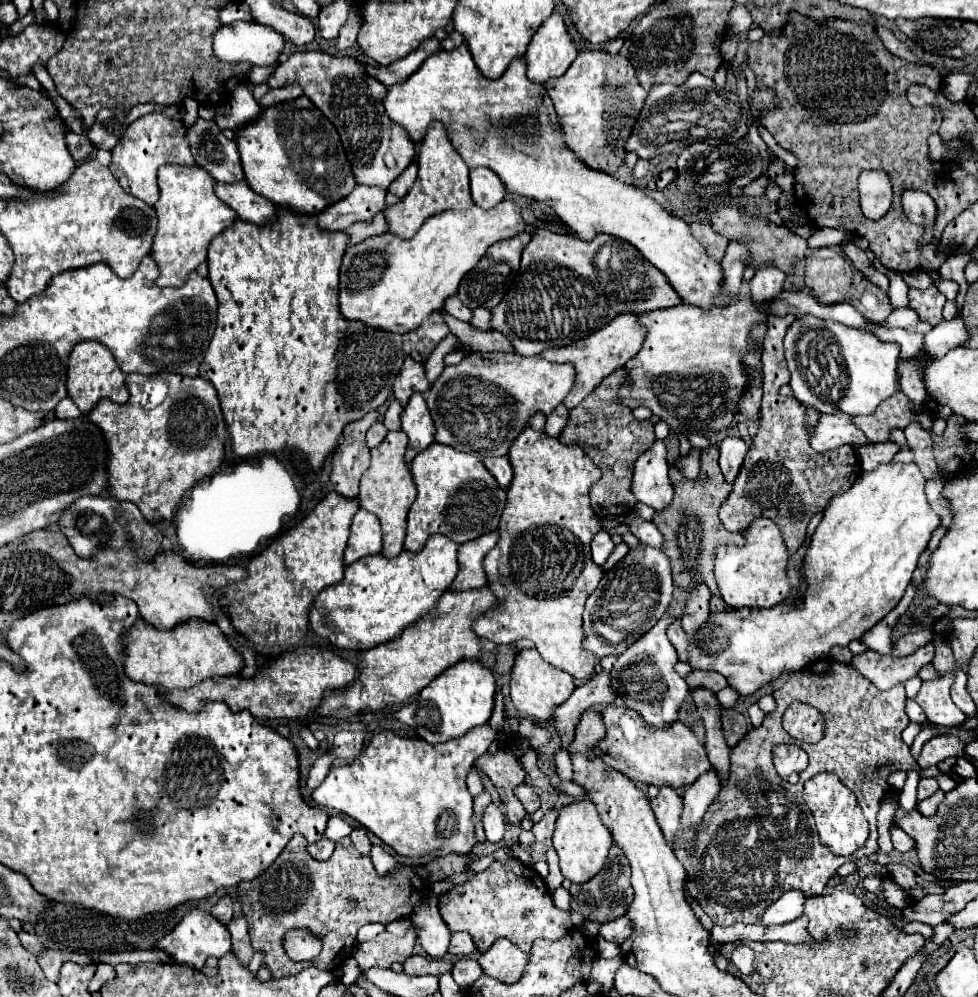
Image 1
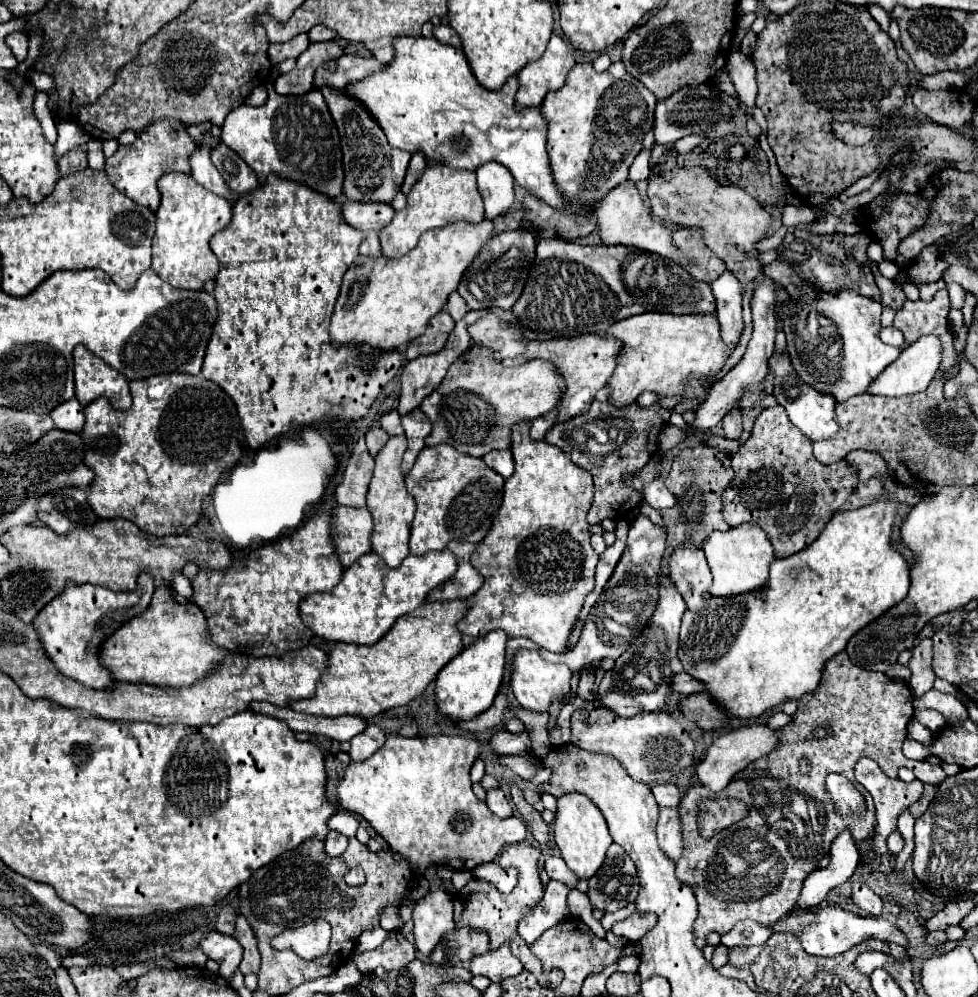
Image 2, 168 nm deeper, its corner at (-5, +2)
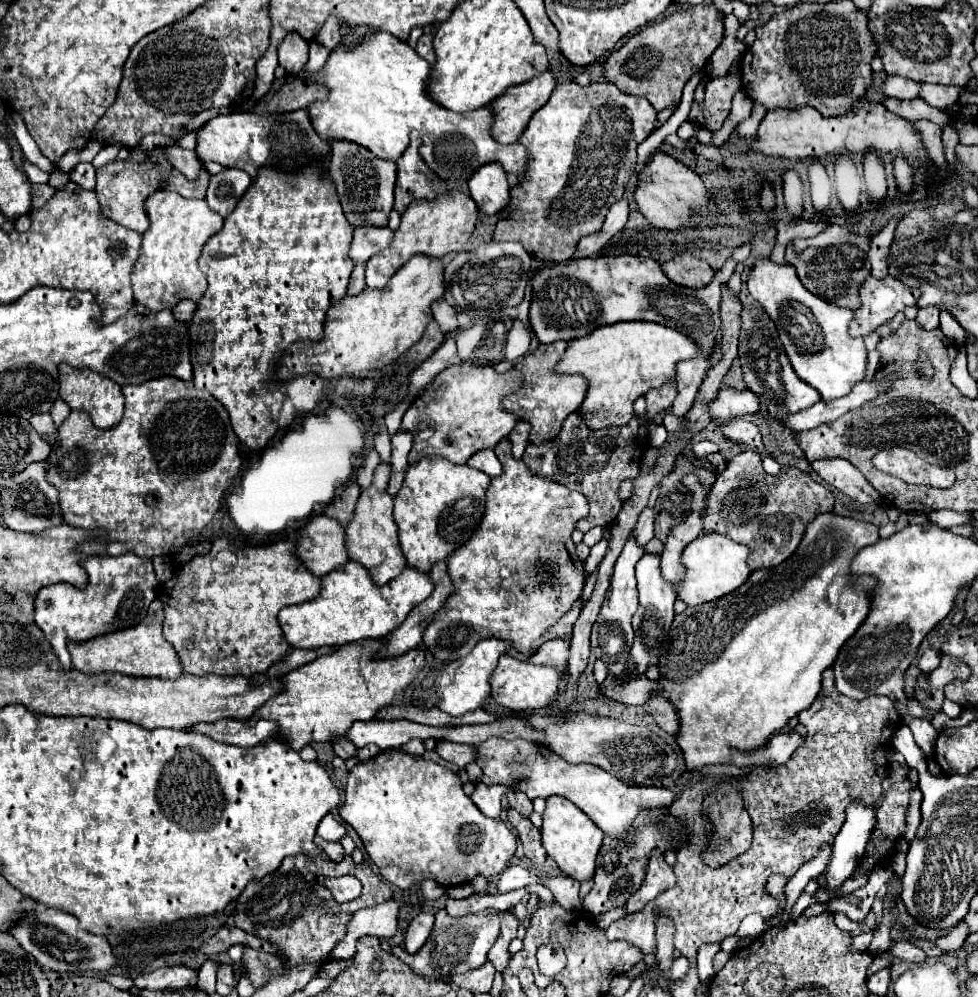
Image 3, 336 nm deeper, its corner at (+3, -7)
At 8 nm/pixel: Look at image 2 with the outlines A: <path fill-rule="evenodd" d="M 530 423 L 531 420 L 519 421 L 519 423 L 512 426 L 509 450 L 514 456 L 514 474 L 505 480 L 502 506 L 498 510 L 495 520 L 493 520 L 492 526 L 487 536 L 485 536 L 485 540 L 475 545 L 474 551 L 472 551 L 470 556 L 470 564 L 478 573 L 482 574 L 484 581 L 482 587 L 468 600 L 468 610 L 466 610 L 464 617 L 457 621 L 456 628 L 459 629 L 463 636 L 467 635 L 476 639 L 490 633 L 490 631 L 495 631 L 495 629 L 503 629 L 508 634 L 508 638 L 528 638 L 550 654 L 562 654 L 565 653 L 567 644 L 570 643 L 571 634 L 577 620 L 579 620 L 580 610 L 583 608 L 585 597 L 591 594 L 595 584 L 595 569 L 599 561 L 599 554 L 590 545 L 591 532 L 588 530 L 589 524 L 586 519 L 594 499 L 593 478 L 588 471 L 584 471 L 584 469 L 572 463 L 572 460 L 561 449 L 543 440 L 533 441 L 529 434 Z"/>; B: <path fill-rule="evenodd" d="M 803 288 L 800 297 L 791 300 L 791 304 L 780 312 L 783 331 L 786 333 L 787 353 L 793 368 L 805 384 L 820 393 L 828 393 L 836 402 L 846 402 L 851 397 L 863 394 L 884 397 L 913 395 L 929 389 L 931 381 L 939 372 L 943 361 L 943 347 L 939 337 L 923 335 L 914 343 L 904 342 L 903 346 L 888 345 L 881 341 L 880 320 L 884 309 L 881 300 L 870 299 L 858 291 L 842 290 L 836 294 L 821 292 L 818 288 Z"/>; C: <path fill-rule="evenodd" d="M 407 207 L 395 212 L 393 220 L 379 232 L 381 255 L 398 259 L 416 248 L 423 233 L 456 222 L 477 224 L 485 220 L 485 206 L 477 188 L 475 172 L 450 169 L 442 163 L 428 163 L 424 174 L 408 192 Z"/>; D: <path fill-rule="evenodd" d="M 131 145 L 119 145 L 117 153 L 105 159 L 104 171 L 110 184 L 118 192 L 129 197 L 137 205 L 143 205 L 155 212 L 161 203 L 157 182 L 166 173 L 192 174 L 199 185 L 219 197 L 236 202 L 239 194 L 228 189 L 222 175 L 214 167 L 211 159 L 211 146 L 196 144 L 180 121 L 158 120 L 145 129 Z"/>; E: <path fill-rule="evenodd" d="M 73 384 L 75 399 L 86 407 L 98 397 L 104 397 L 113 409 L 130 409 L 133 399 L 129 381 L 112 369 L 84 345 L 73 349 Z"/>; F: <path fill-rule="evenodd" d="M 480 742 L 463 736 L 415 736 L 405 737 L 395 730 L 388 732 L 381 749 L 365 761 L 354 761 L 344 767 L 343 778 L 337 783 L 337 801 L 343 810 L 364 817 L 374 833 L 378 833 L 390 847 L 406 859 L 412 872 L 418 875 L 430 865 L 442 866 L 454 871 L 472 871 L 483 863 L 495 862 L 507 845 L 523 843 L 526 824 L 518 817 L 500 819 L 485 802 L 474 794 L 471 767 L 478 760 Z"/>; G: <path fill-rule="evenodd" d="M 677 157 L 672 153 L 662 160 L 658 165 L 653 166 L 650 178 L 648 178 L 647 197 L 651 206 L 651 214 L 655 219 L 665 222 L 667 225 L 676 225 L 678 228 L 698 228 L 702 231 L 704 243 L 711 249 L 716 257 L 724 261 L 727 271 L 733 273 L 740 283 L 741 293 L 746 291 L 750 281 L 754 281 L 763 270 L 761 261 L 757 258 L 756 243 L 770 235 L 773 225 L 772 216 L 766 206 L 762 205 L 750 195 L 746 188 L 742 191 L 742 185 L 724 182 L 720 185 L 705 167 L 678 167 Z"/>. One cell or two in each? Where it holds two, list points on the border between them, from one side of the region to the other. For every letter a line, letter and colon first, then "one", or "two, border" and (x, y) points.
A: one
B: two, border (909, 345), (870, 382), (867, 386), (867, 393)
C: one
D: two, border (197, 145), (188, 159), (191, 173)
E: one
F: one
G: one

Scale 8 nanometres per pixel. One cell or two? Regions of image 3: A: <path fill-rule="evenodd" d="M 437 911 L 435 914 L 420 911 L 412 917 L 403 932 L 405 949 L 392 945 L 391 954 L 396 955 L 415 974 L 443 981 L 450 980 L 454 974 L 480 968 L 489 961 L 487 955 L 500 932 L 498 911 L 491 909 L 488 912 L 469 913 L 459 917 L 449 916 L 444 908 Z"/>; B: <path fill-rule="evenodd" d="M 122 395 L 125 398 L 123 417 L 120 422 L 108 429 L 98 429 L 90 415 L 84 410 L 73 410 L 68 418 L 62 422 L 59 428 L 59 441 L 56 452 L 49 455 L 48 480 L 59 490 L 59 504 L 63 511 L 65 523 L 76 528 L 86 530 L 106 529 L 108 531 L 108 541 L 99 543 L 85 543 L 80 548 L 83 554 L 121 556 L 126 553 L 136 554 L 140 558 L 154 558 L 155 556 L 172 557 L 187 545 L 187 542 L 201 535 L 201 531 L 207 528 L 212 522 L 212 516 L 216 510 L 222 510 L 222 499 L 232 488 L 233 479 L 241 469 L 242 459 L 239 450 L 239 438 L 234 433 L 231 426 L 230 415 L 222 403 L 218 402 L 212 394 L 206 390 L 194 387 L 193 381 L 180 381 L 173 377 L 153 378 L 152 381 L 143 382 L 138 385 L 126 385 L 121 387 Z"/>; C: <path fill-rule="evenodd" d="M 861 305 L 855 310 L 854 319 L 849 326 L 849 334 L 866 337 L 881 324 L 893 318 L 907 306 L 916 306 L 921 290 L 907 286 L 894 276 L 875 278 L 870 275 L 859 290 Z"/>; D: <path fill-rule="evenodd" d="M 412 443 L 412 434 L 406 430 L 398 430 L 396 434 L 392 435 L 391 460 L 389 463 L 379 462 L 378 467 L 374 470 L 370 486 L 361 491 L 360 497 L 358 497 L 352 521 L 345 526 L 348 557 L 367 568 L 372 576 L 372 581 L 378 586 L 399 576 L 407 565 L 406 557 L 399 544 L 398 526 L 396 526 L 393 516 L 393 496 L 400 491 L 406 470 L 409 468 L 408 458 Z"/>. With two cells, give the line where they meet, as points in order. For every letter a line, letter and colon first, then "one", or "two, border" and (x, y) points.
A: two, border (435, 914), (429, 936), (419, 949), (414, 953), (408, 953), (403, 950)
B: one
C: one
D: two, border (390, 463), (390, 476), (386, 490), (392, 496)

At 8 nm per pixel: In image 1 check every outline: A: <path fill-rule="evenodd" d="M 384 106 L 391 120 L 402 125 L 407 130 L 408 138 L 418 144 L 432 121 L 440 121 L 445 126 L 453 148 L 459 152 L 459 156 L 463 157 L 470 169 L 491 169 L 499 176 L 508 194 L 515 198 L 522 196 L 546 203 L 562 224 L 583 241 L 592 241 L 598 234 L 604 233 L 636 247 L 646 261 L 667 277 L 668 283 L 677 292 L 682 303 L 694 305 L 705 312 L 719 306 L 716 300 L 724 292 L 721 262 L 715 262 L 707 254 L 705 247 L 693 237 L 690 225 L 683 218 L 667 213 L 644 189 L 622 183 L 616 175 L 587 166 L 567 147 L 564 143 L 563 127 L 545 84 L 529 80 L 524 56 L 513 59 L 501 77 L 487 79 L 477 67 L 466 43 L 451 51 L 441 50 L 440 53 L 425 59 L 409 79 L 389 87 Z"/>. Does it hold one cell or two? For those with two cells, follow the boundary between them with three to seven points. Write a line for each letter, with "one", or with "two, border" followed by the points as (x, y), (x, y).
A: one

